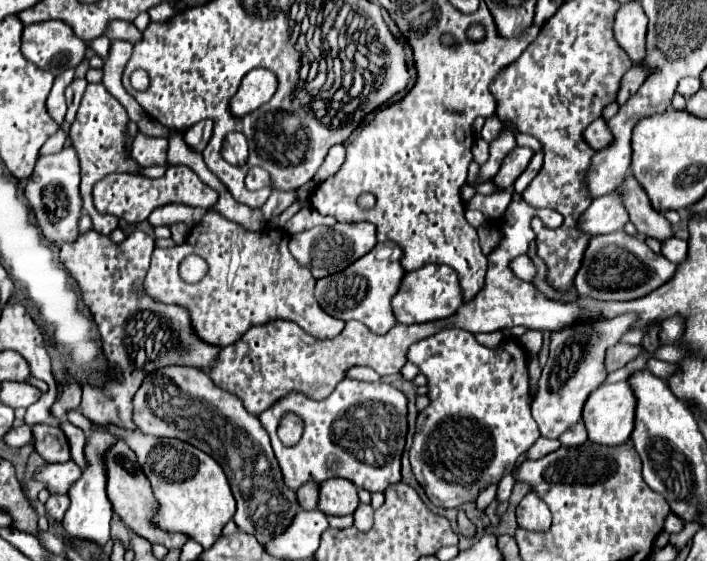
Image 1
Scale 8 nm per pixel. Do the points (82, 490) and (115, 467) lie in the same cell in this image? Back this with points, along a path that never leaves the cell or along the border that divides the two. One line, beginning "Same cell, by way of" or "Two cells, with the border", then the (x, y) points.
Two cells, with the border (114, 514), (112, 503), (108, 500), (108, 495), (106, 494), (106, 469), (103, 455), (119, 439)

